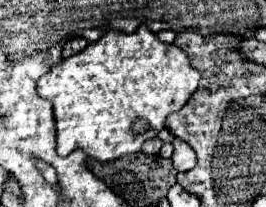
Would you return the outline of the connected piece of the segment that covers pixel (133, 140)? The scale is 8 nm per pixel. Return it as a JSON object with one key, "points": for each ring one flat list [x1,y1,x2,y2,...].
{"points":[[139,27,133,33,105,33,97,43,89,43,83,51,53,65,47,75,37,81,37,93,53,103,57,123,57,153,69,155,73,149,83,149,87,157,97,161,113,161,123,155,141,151,143,143,157,137,165,127,165,117,179,111,197,89,201,75,189,67,185,51,177,45,161,43,149,29]]}

